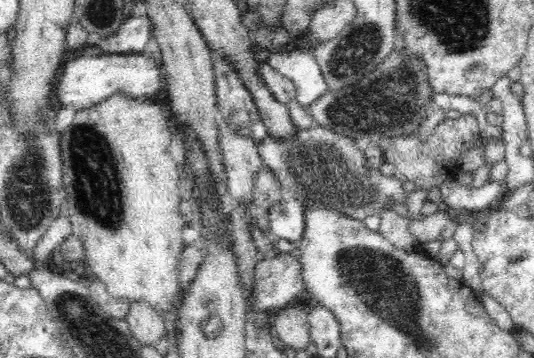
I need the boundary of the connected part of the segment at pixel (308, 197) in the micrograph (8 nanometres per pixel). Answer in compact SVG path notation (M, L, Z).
M323 124L300 131L292 141L266 135L257 143L257 151L261 165L272 170L276 176L284 200L300 200L302 205L308 207L324 205L362 221L368 215L380 213L390 197L402 203L406 197L398 177L388 179L380 175L378 169L366 169L366 157L360 149L354 147L354 141Z

